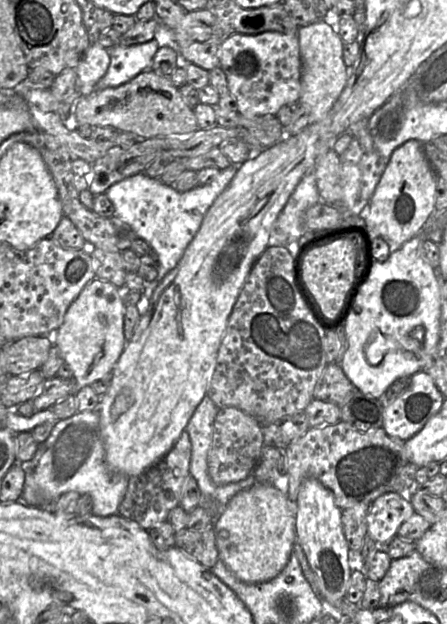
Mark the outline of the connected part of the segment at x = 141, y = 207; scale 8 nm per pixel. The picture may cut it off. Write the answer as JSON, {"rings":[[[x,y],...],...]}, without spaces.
{"rings":[[[230,165],[221,170],[213,182],[197,185],[186,192],[179,192],[173,186],[164,184],[158,178],[151,178],[145,173],[125,178],[110,186],[105,192],[114,206],[115,216],[127,223],[136,236],[145,240],[158,256],[158,275],[154,281],[146,282],[141,292],[141,299],[136,305],[140,316],[147,312],[150,299],[160,282],[183,257],[211,205],[235,176],[238,170],[236,166]]]}

